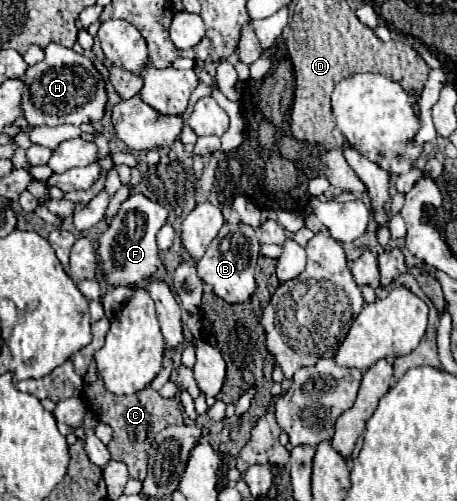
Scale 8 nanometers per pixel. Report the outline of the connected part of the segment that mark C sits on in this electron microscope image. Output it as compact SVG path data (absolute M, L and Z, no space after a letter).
M97 375L95 383L89 383L83 387L83 397L89 403L91 413L105 425L113 429L113 439L107 445L111 451L111 457L115 461L121 461L127 465L129 475L135 479L143 479L147 473L147 459L149 459L149 447L155 439L155 435L165 429L167 425L181 425L183 423L183 411L179 399L165 399L155 389L145 387L139 393L133 395L113 395L105 389L103 379Z

